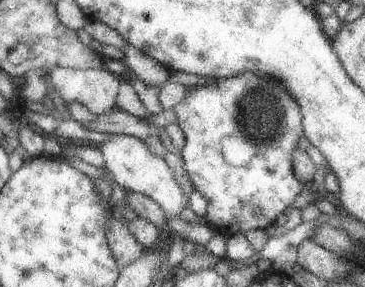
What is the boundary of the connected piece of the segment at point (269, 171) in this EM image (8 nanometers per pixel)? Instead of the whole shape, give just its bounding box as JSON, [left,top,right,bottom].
[173,73,303,238]

